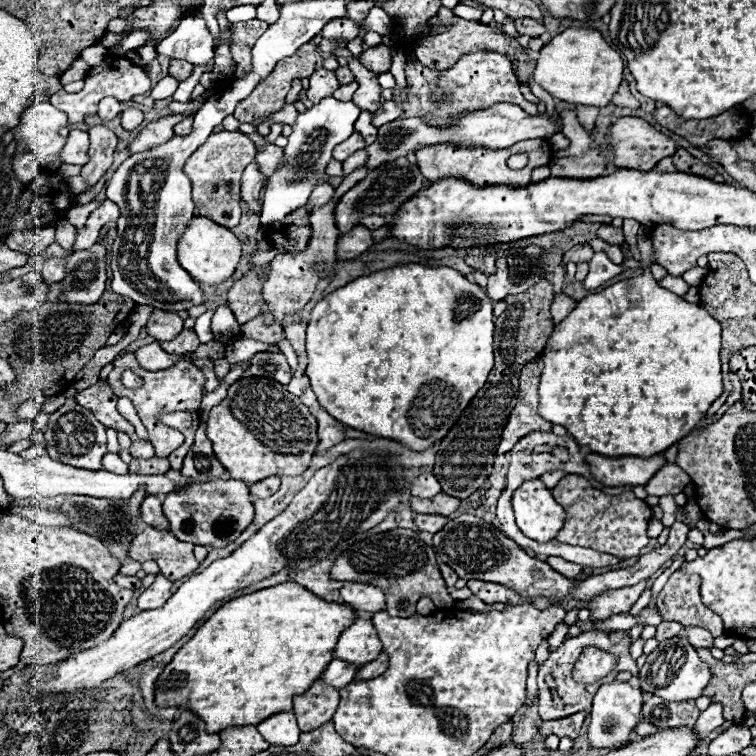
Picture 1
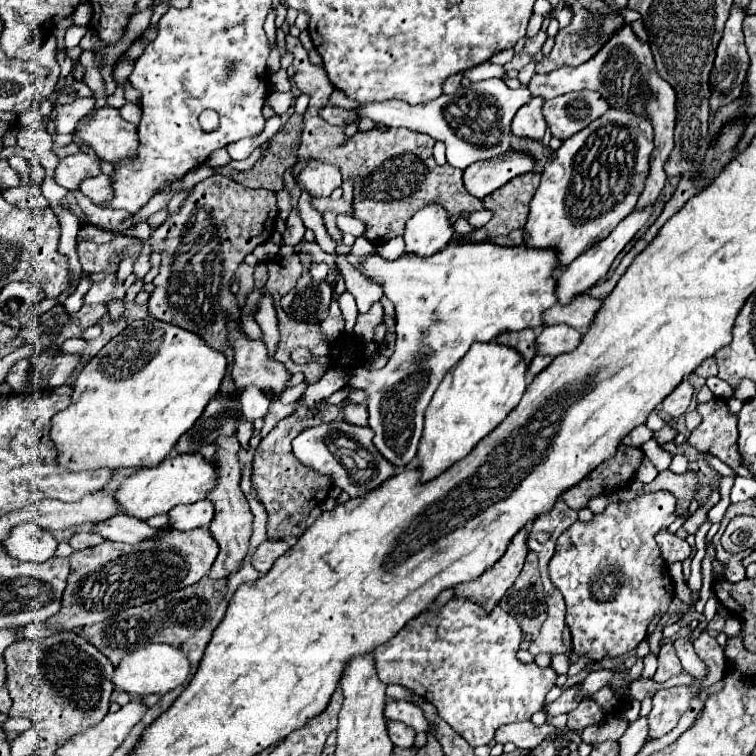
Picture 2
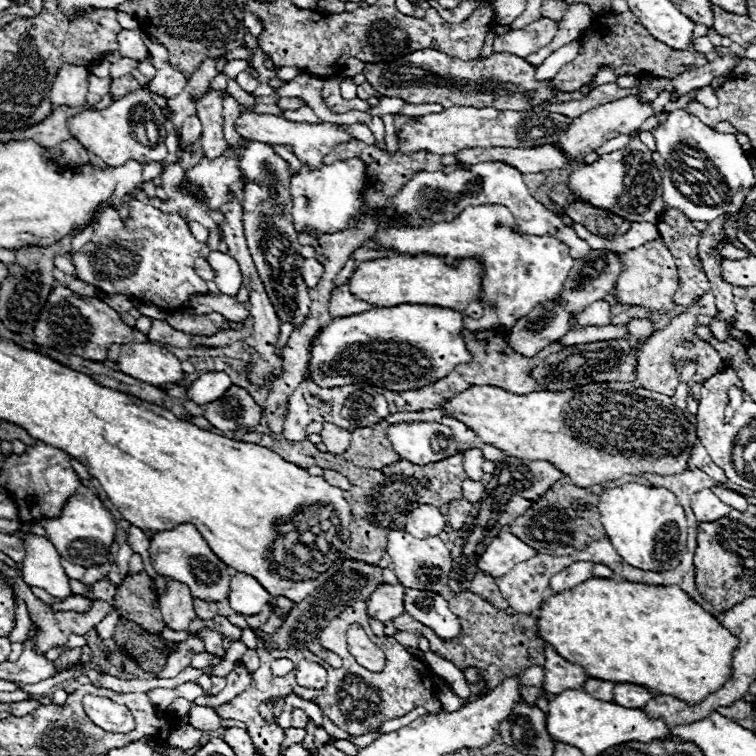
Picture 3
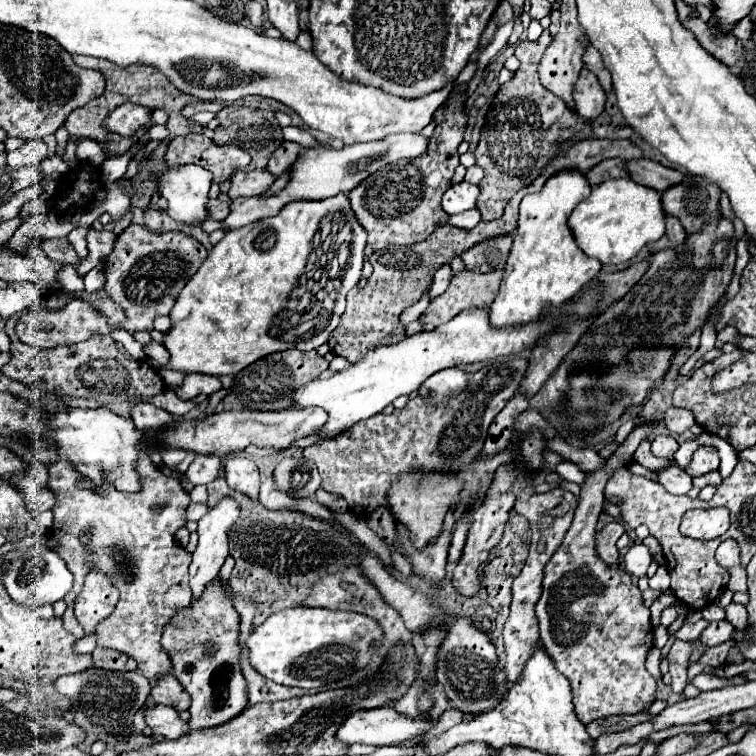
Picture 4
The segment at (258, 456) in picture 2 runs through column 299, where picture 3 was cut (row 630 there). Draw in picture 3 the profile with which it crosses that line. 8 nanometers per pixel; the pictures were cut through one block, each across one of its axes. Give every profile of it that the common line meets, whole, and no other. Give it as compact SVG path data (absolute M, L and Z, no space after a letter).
M460 592L460 594L456 594L454 600L458 600L454 604L454 614L458 616L458 620L462 624L462 636L458 636L454 640L442 640L440 636L434 634L432 628L426 628L424 624L420 624L418 620L414 620L408 614L398 616L394 620L394 624L398 630L410 630L418 636L428 638L432 652L446 660L452 660L460 670L464 670L466 666L480 668L488 690L494 690L496 686L502 684L504 678L518 676L520 672L524 672L530 666L544 668L544 640L536 632L534 616L522 616L522 614L508 616L504 610L490 606L486 600L478 598L472 592Z

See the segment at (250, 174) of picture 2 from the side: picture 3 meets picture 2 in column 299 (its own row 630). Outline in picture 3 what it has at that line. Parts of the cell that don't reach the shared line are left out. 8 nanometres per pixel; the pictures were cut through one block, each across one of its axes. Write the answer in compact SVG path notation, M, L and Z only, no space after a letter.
M124 618L122 624L118 620L118 624L114 628L114 640L118 644L122 644L130 654L134 654L138 664L144 670L150 670L150 672L164 670L168 654L164 654L162 648L168 644L168 640L160 638L160 632L158 634L142 632L142 628L138 628L138 624L128 622Z

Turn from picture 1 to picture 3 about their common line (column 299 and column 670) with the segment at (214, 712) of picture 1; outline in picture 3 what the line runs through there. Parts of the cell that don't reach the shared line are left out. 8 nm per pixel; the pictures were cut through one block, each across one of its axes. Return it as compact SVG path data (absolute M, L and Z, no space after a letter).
M590 578L566 592L550 596L542 604L538 636L562 658L586 668L588 676L614 684L642 684L650 688L654 696L672 694L686 704L698 704L698 700L704 700L710 692L718 692L718 688L730 680L730 662L734 648L738 648L738 638L730 634L728 628L722 628L722 624L682 592L682 588L674 588L674 584L658 588L658 584L614 582L608 578Z

